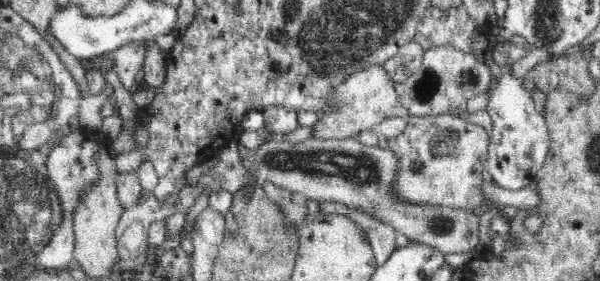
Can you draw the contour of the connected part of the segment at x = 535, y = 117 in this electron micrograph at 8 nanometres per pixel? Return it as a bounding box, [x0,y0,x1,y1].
[485,64,549,190]

